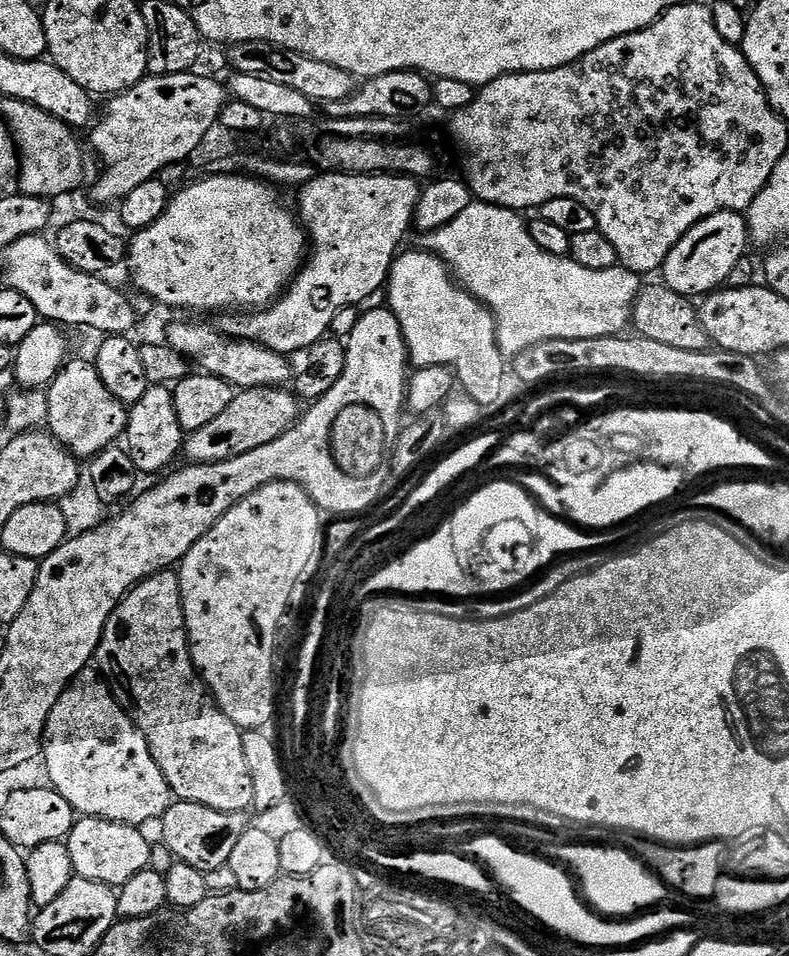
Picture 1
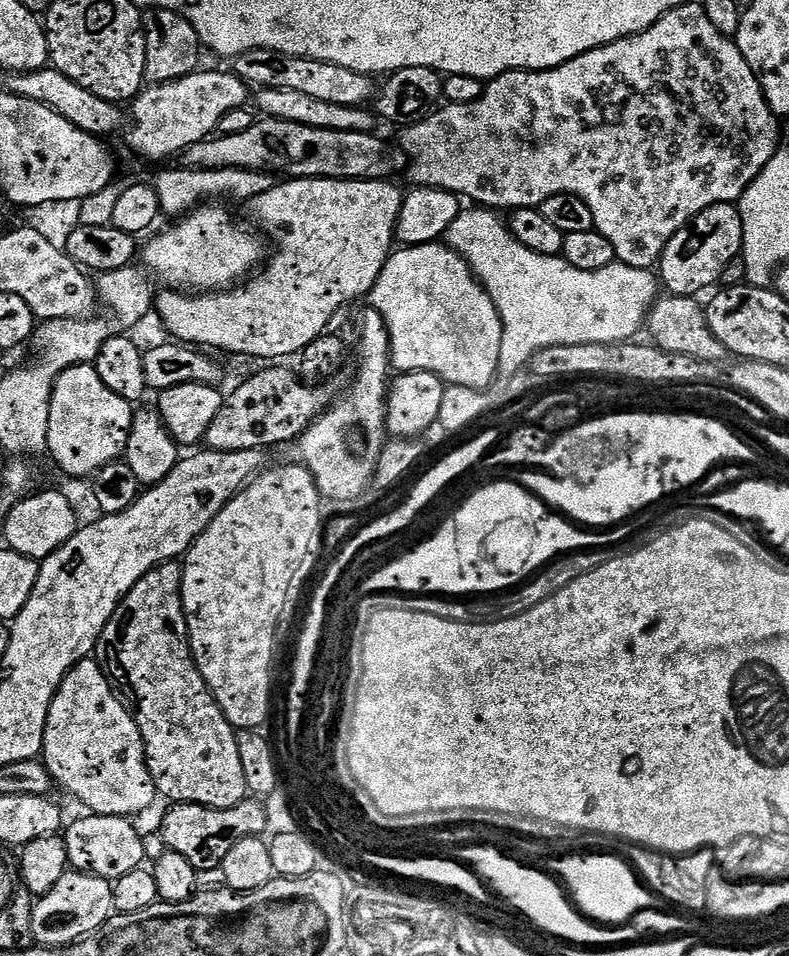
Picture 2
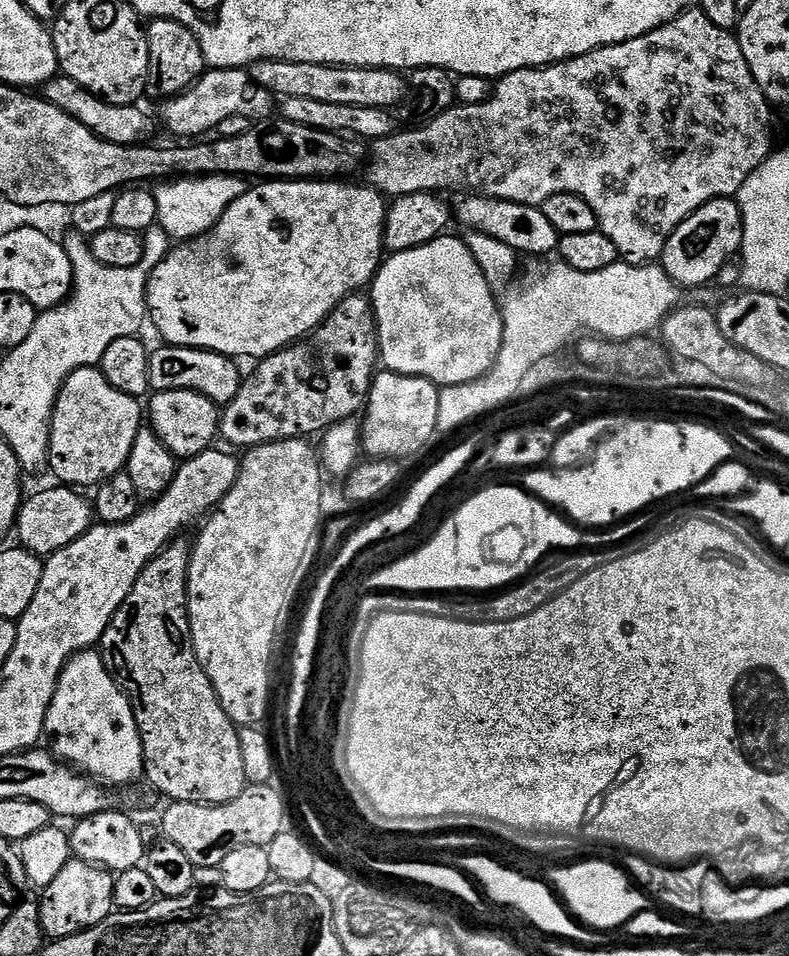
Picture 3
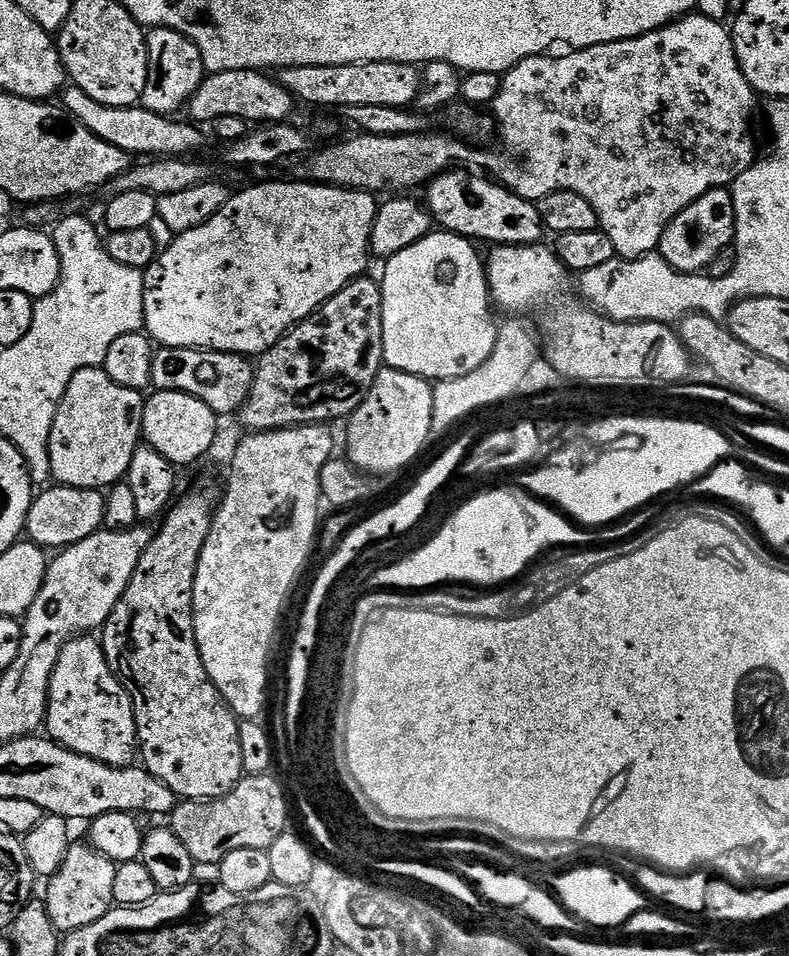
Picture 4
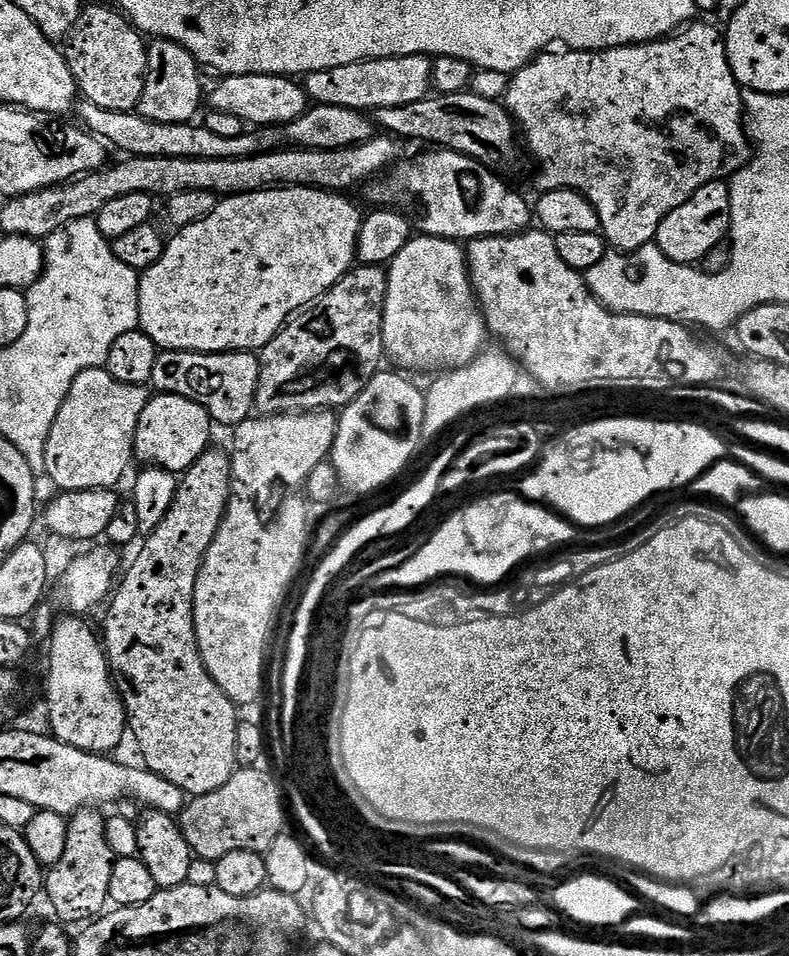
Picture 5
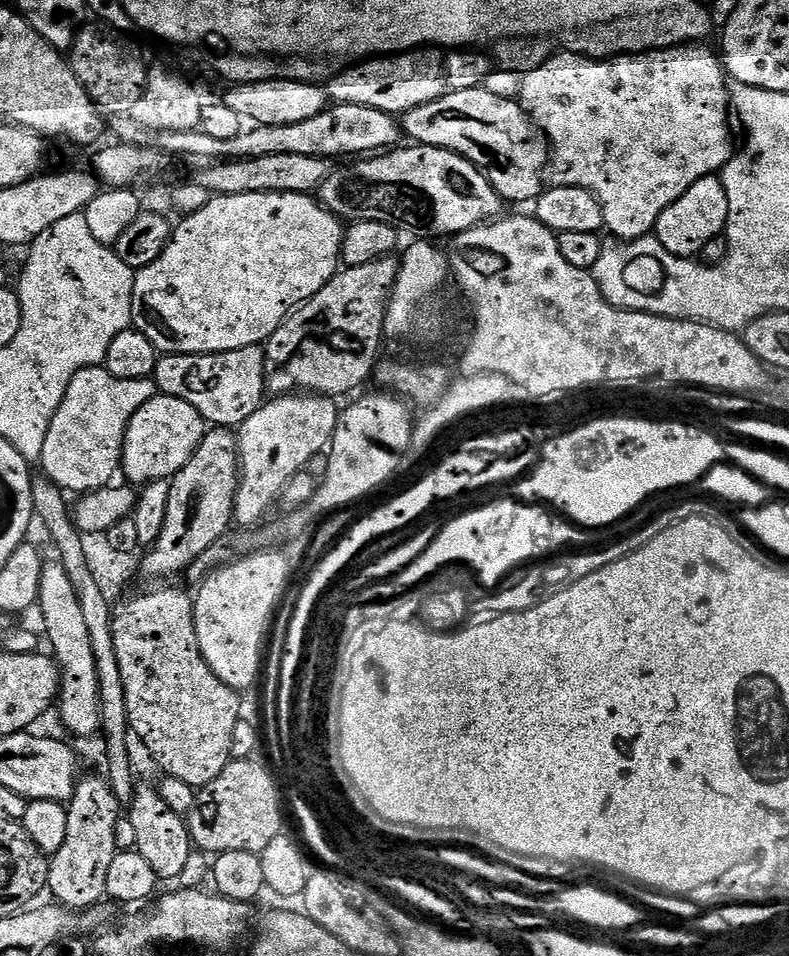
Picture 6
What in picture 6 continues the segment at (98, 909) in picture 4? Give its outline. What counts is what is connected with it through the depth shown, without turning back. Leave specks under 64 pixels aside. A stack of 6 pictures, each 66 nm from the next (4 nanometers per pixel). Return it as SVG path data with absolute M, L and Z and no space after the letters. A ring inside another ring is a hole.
M103 775L81 779L66 807L66 842L62 844L62 850L51 857L47 891L52 892L57 905L69 910L92 910L108 894L106 878L110 878L110 866L118 851L116 827L122 819L122 807Z

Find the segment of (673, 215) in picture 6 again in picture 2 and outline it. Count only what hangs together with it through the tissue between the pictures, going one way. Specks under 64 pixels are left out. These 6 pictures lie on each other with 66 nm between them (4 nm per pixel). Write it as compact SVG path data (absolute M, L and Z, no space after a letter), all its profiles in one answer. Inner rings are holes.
M715 204L702 214L698 214L666 246L666 250L660 255L658 265L658 276L669 293L674 296L694 296L699 297L700 292L704 292L708 287L719 285L719 276L722 270L726 269L726 264L735 256L741 255L744 247L744 223L740 217L740 210L736 204Z

